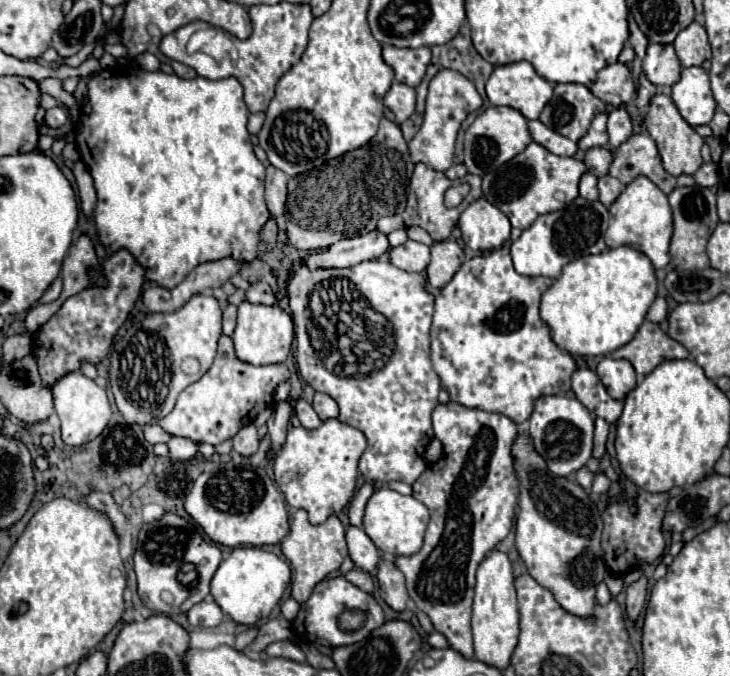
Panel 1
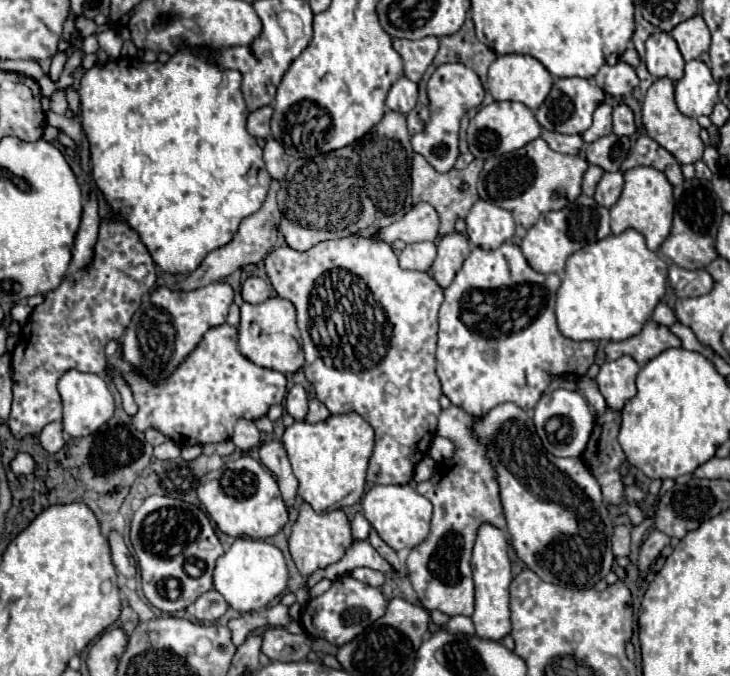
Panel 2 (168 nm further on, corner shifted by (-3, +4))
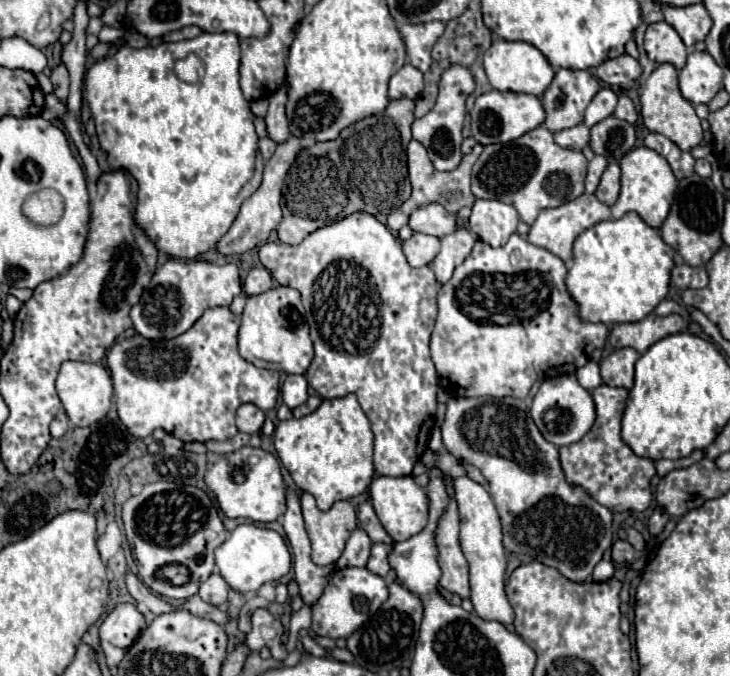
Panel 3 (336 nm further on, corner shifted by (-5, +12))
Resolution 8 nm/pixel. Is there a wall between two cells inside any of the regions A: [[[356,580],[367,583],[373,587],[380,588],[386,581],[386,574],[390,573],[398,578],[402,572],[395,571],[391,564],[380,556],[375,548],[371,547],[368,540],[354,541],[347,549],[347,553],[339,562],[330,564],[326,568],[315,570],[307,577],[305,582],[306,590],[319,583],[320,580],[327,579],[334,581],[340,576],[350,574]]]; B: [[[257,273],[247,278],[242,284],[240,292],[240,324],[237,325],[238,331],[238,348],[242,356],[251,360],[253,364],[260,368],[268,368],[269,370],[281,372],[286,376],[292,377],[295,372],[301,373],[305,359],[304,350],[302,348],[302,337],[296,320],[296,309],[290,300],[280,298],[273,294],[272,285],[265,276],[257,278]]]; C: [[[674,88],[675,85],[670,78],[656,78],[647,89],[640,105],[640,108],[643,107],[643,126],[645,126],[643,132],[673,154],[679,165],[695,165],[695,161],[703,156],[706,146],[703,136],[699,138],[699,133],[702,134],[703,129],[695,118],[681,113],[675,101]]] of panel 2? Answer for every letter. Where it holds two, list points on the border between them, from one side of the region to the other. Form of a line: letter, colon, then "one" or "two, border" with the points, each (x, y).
A: two, border (349, 572), (355, 567), (366, 566), (377, 569), (384, 575)
B: two, border (273, 295), (258, 303), (241, 302)
C: one

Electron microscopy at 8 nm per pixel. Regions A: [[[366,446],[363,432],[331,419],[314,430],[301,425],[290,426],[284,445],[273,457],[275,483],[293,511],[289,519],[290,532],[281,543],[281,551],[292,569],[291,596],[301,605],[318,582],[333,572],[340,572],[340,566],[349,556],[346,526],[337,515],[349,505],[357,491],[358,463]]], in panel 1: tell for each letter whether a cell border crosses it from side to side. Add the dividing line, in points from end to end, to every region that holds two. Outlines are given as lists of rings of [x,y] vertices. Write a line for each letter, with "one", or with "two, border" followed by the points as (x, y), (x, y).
A: two, border (293, 511), (296, 508), (302, 509), (313, 524), (323, 522), (330, 515), (336, 515)

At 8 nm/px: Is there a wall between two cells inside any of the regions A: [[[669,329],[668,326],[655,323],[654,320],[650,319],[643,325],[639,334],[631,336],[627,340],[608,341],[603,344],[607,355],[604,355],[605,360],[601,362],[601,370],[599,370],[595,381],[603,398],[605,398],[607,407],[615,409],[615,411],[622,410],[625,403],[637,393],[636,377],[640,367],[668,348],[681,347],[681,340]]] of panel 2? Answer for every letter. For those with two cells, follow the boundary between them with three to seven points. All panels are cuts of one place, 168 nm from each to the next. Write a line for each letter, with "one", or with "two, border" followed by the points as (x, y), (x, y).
A: two, border (605, 359), (612, 360), (626, 354), (639, 367)

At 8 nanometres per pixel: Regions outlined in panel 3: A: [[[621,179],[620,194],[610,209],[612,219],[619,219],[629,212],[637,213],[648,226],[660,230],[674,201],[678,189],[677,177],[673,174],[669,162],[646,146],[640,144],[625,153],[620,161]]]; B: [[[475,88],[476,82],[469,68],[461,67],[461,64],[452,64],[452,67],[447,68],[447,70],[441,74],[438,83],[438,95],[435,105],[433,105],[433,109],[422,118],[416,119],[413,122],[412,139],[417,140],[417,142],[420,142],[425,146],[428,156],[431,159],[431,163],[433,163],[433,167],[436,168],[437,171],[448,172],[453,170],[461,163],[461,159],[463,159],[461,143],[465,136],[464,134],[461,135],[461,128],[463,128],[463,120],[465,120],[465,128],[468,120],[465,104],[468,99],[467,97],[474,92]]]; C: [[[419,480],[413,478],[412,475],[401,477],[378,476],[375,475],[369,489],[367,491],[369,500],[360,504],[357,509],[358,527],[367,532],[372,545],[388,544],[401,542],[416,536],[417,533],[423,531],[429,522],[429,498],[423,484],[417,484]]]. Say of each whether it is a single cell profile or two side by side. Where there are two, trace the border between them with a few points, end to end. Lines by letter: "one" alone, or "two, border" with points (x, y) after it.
A: one
B: one
C: two, border (370, 500), (370, 504), (380, 524), (394, 541)

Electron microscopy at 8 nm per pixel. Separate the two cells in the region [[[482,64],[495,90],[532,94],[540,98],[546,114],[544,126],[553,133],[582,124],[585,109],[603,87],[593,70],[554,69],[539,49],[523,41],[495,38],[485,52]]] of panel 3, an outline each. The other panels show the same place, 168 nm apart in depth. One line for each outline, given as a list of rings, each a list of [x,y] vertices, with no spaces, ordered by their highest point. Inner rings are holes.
[[[495,38],[491,47],[485,52],[482,64],[491,87],[499,92],[518,92],[532,94],[540,98],[549,88],[556,69],[535,46],[523,41],[508,41]]]
[[[556,69],[551,85],[540,97],[546,114],[544,120],[545,128],[556,133],[566,128],[573,128],[577,124],[582,124],[585,109],[587,109],[588,104],[602,87],[603,84],[596,78],[593,70]]]

